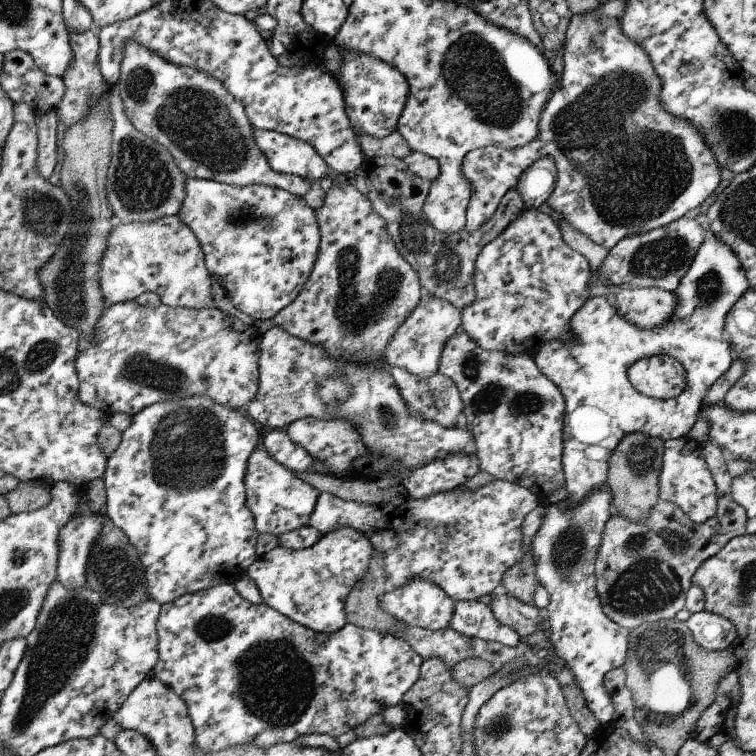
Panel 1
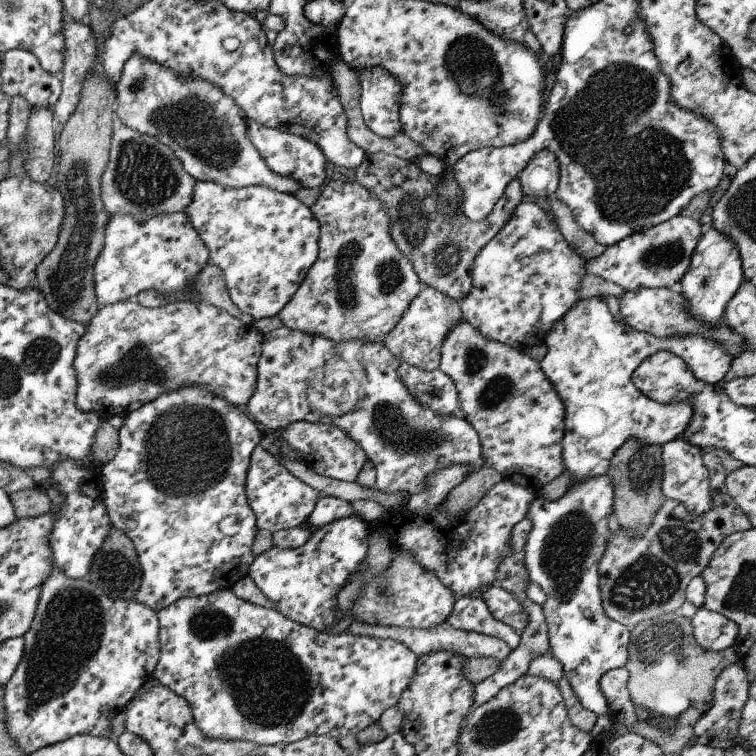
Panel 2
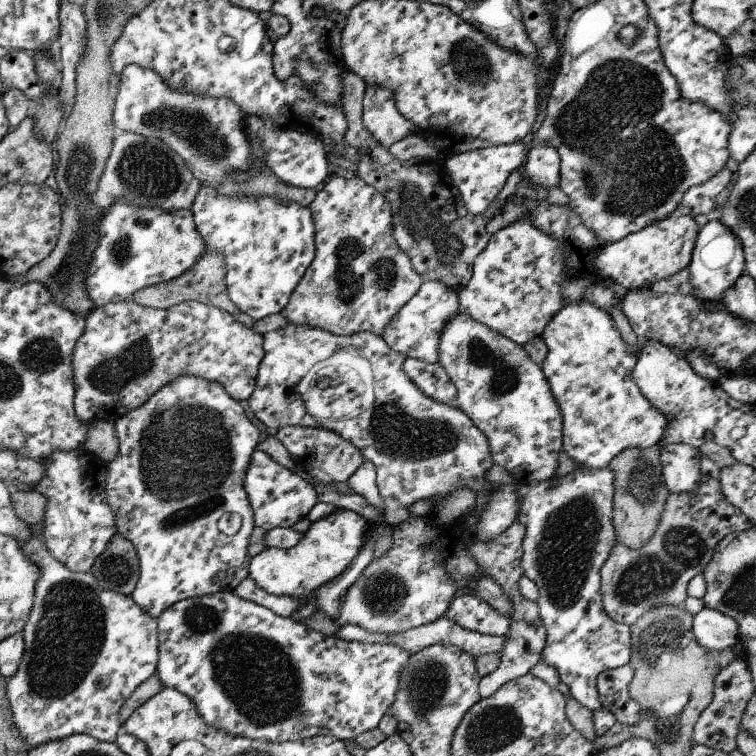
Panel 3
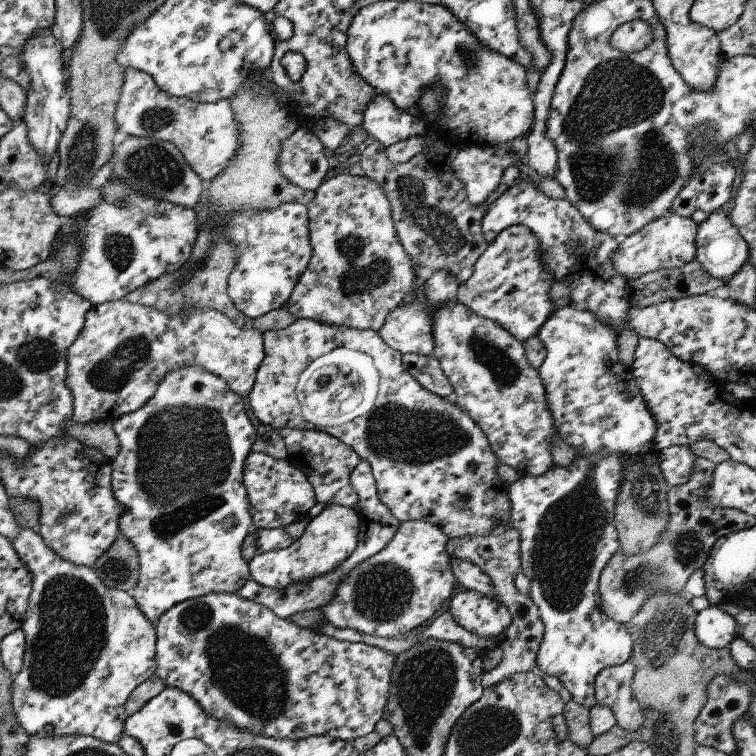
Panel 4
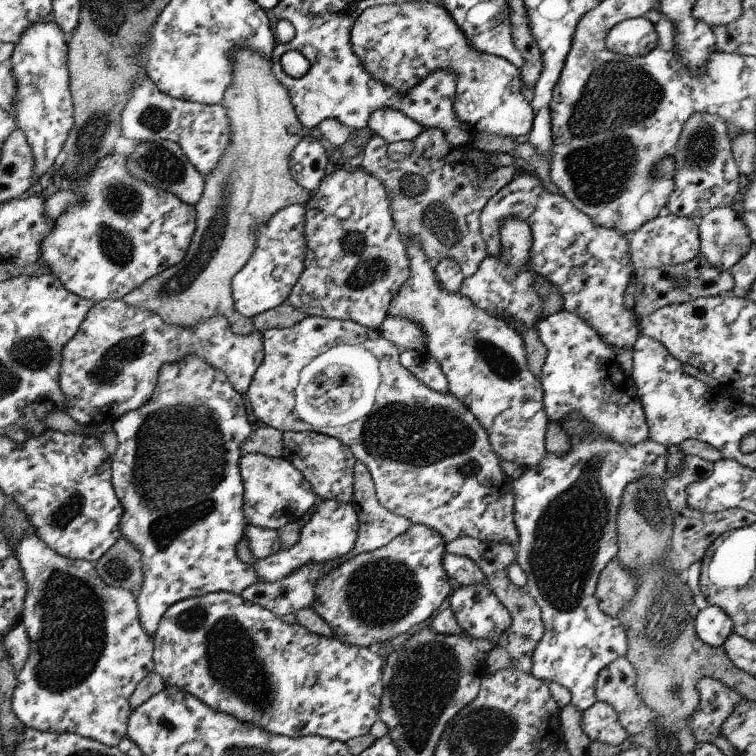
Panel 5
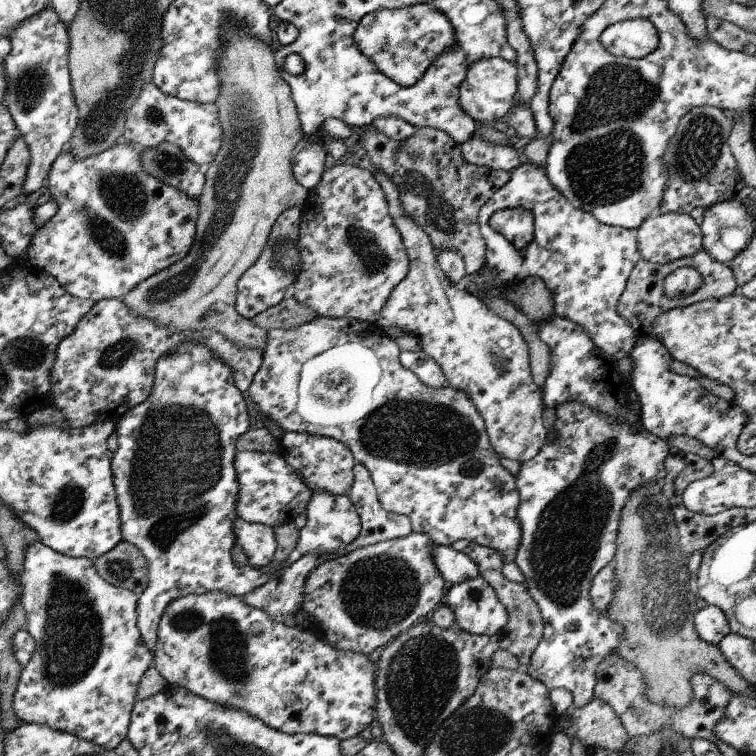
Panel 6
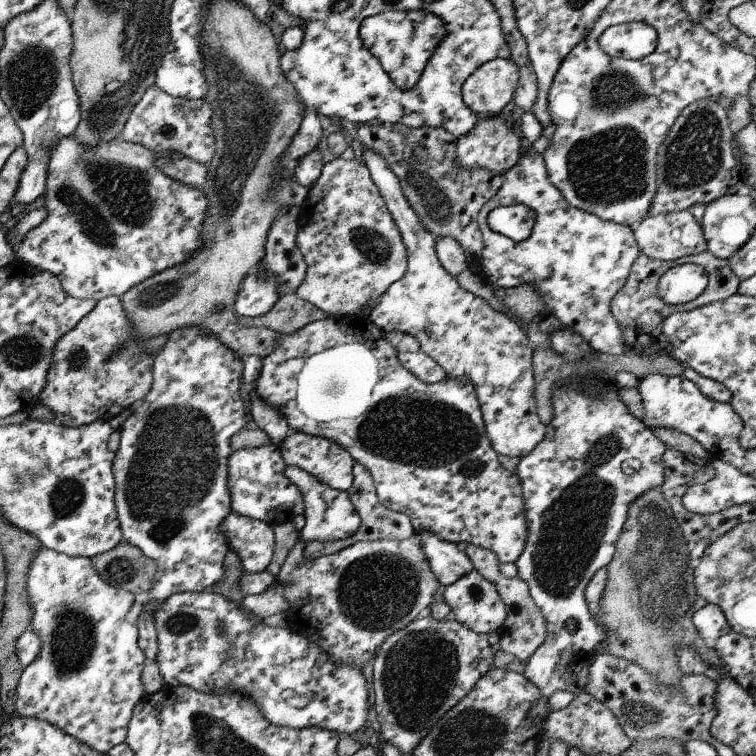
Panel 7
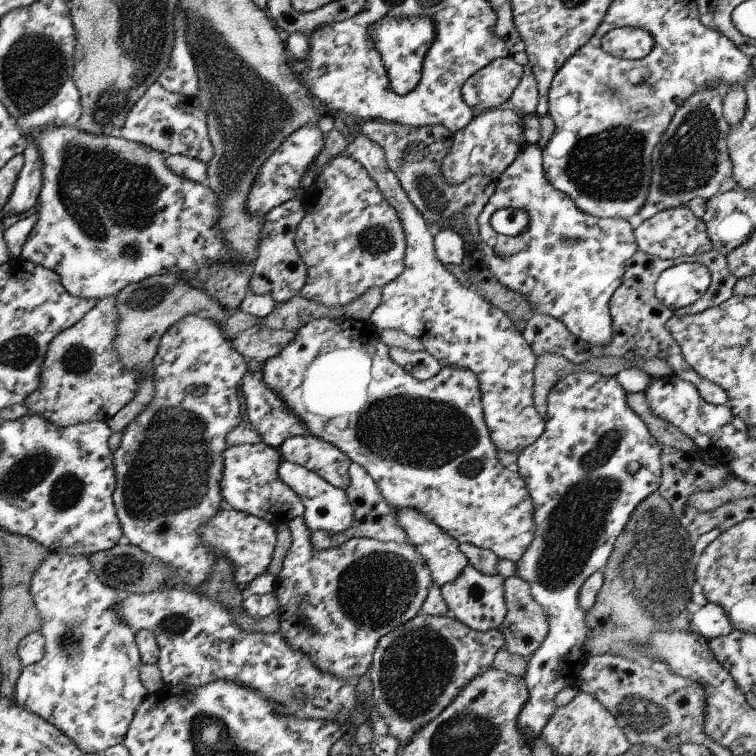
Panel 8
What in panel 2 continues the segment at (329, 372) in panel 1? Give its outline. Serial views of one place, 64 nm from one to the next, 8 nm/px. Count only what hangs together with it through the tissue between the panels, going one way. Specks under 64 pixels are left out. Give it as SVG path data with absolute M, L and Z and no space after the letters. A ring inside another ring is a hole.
M282 325L280 328L263 335L262 356L258 363L258 376L256 392L247 402L246 408L256 422L264 424L270 430L281 432L286 426L295 422L309 422L316 424L317 422L334 424L336 428L341 428L354 440L360 444L360 448L364 450L367 460L371 461L376 468L376 486L382 494L398 494L402 500L409 500L410 496L424 492L424 482L428 474L434 474L440 468L448 468L454 464L464 464L470 466L473 470L484 467L484 456L482 456L482 444L478 436L478 432L474 430L474 426L466 420L466 418L458 418L454 414L442 416L438 412L434 412L430 406L420 404L410 392L408 386L402 382L402 376L398 376L398 368L402 362L396 360L392 356L392 352L386 348L384 342L366 342L360 338L352 338L346 342L334 342L330 338L324 336L308 336L300 330L290 330L287 326ZM342 348L356 348L354 356L340 356ZM338 360L348 362L352 372L360 372L362 374L362 396L356 402L356 410L350 410L342 416L336 418L326 418L320 412L312 410L310 402L308 402L308 380L309 372L316 368L322 368L328 362L338 362Z

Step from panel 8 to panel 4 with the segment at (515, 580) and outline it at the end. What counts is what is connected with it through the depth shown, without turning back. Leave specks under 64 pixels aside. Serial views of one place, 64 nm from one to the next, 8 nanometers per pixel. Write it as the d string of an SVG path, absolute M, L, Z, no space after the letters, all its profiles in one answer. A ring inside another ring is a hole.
M512 529L500 536L470 536L454 537L449 539L446 546L448 556L470 560L476 564L484 574L487 574L494 586L496 599L499 600L510 611L512 624L500 636L498 646L502 649L502 662L487 671L482 677L483 688L496 686L500 680L508 678L510 674L520 674L520 672L536 671L536 656L540 642L545 634L545 624L540 620L540 612L529 595L522 594L514 585L514 576L521 569L520 562L520 534L518 530Z

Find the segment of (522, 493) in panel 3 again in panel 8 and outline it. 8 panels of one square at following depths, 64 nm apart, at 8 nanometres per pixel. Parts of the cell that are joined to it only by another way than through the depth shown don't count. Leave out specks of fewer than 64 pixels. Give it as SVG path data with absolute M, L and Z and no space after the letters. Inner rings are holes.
M570 372L558 380L548 392L545 429L542 436L524 448L517 460L516 471L522 478L534 502L534 540L524 556L515 563L516 576L525 579L529 592L543 608L549 632L544 642L528 658L524 682L528 688L528 700L518 714L518 728L532 744L542 732L554 712L554 697L560 690L577 686L578 674L587 660L584 642L590 636L586 611L578 602L578 592L586 578L600 571L612 550L616 539L626 528L632 512L642 500L658 491L661 483L660 454L663 444L656 440L644 421L628 406L628 393L614 376L602 376L596 372Z

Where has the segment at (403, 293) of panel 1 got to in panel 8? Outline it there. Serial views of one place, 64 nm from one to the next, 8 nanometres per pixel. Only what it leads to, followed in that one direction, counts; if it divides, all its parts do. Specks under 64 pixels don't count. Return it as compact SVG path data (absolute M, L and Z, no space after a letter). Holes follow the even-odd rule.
M350 156L334 158L322 170L322 174L309 187L303 188L303 191L305 215L297 226L294 240L308 272L306 284L300 290L302 297L328 308L338 306L342 309L366 294L370 288L378 286L382 289L402 274L406 248L404 226L396 210L388 204L388 200L360 162Z

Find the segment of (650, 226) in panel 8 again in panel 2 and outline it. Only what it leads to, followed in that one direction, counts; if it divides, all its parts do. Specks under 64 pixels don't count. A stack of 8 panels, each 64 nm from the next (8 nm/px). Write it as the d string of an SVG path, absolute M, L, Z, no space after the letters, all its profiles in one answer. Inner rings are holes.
M678 214L666 222L630 234L606 247L600 256L587 260L587 272L619 284L625 291L643 288L674 289L686 274L703 232L704 226L699 219Z

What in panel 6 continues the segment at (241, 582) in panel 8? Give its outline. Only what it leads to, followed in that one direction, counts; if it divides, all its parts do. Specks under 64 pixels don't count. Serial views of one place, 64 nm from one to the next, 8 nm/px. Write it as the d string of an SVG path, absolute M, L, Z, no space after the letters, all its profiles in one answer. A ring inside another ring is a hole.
M236 518L234 536L250 567L262 570L273 560L278 544L272 527Z

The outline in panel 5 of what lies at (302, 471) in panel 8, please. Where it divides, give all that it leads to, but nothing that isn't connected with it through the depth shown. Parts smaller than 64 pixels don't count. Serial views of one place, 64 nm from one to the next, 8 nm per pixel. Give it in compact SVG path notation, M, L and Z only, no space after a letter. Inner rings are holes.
M320 499L314 511L307 516L306 523L301 528L300 539L292 548L280 549L268 558L253 561L251 565L254 566L256 576L262 583L278 582L310 562L324 568L328 562L343 560L346 554L352 550L359 533L359 524L358 513L355 512L352 503Z

